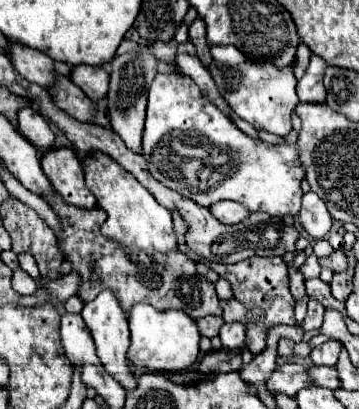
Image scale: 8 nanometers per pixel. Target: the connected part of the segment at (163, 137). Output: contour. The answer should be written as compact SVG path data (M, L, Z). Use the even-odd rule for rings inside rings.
M159 73L149 89L147 121L143 131L143 153L149 165L149 173L165 187L193 199L195 203L209 207L217 201L229 199L245 205L247 211L263 211L271 217L295 217L301 207L301 181L305 179L305 167L299 161L297 131L291 131L283 143L273 145L261 139L253 139L239 131L235 123L219 111L199 89L191 77L177 73ZM203 143L231 153L233 169L221 167L219 173L203 161L191 157L193 149L205 147Z

